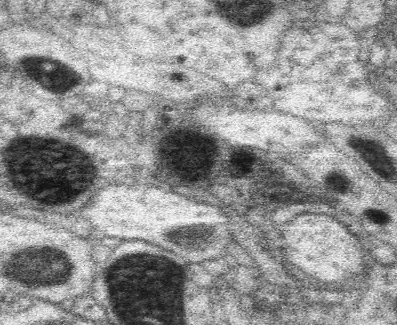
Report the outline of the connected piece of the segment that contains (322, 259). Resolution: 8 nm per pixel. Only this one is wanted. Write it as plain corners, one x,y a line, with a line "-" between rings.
302,213
289,220
288,229
284,229
284,255
288,261
288,267
302,269
306,275
322,281
322,283
348,283
350,289
351,281
346,281
352,275
363,275
360,273
368,261
364,261
364,251
358,241
358,237
350,235
344,225
338,221
316,215
316,213

